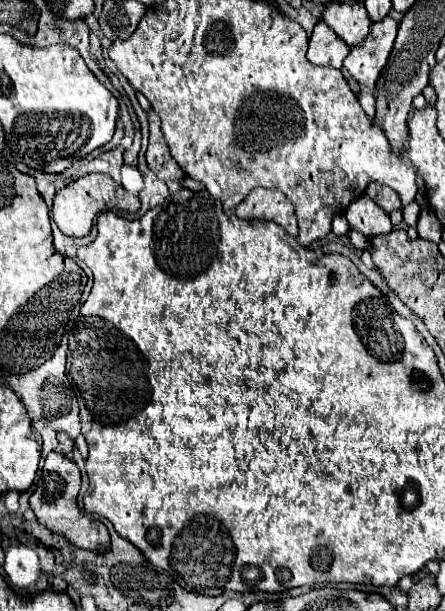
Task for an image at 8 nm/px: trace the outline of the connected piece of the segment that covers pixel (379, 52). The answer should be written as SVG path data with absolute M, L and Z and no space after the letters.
M386 16L384 20L372 24L368 38L360 46L352 48L352 52L344 60L344 68L352 74L352 78L358 84L374 88L382 68L388 62L396 38L396 30L398 30L398 22Z

